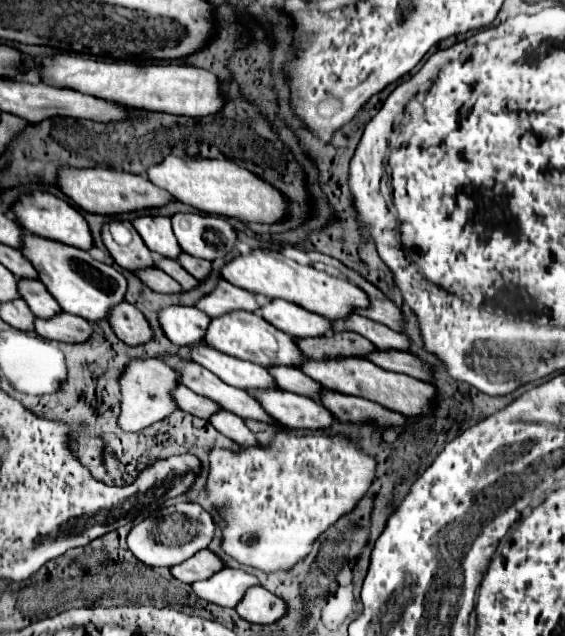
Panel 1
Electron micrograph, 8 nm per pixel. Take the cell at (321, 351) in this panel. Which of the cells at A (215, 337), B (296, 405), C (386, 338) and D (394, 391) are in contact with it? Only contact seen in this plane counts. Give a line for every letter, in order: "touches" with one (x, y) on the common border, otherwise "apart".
A: touches (301, 350)
B: apart
C: touches (360, 335)
D: touches (337, 358)

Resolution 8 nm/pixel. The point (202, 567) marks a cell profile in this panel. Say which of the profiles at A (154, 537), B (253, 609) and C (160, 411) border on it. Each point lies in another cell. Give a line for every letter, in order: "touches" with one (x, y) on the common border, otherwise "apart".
A: touches (188, 558)
B: apart
C: apart

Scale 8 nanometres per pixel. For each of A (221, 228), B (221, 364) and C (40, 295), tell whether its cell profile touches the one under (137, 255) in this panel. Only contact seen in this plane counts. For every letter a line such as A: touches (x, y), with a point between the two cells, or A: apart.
A: apart
B: apart
C: apart

